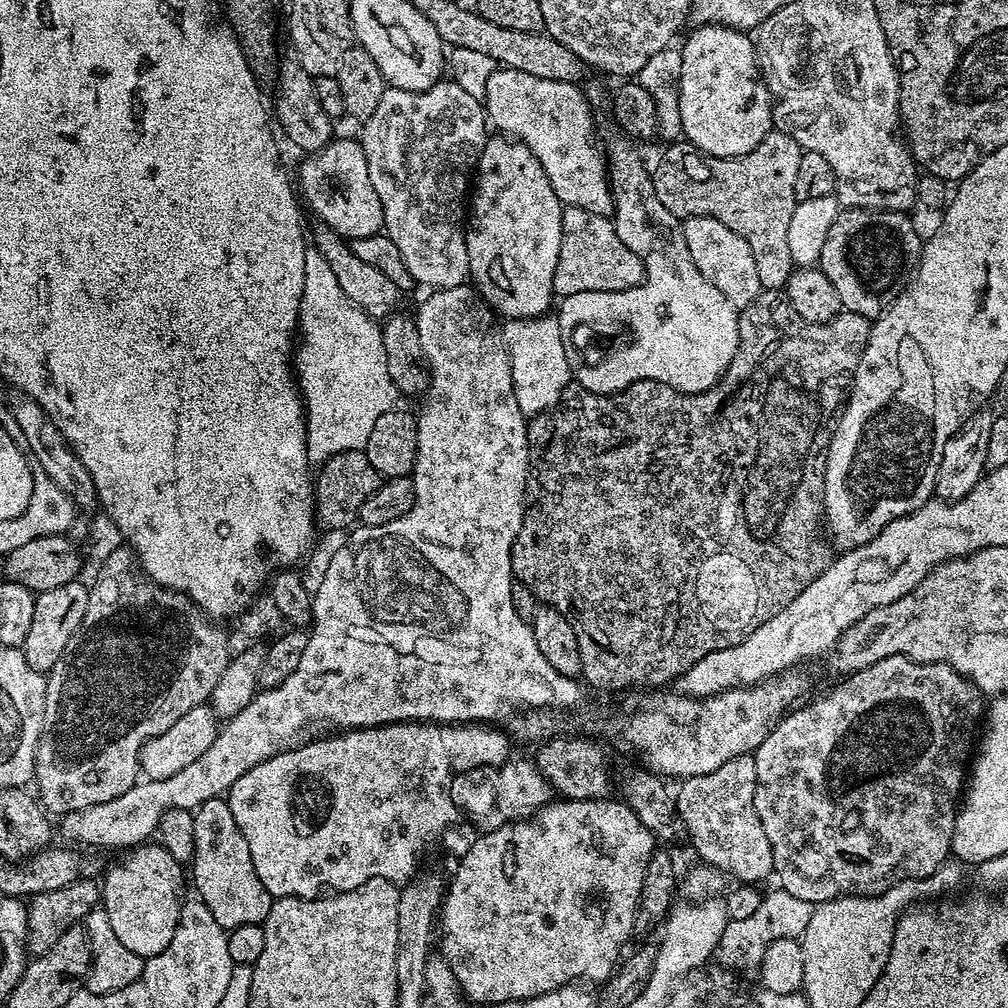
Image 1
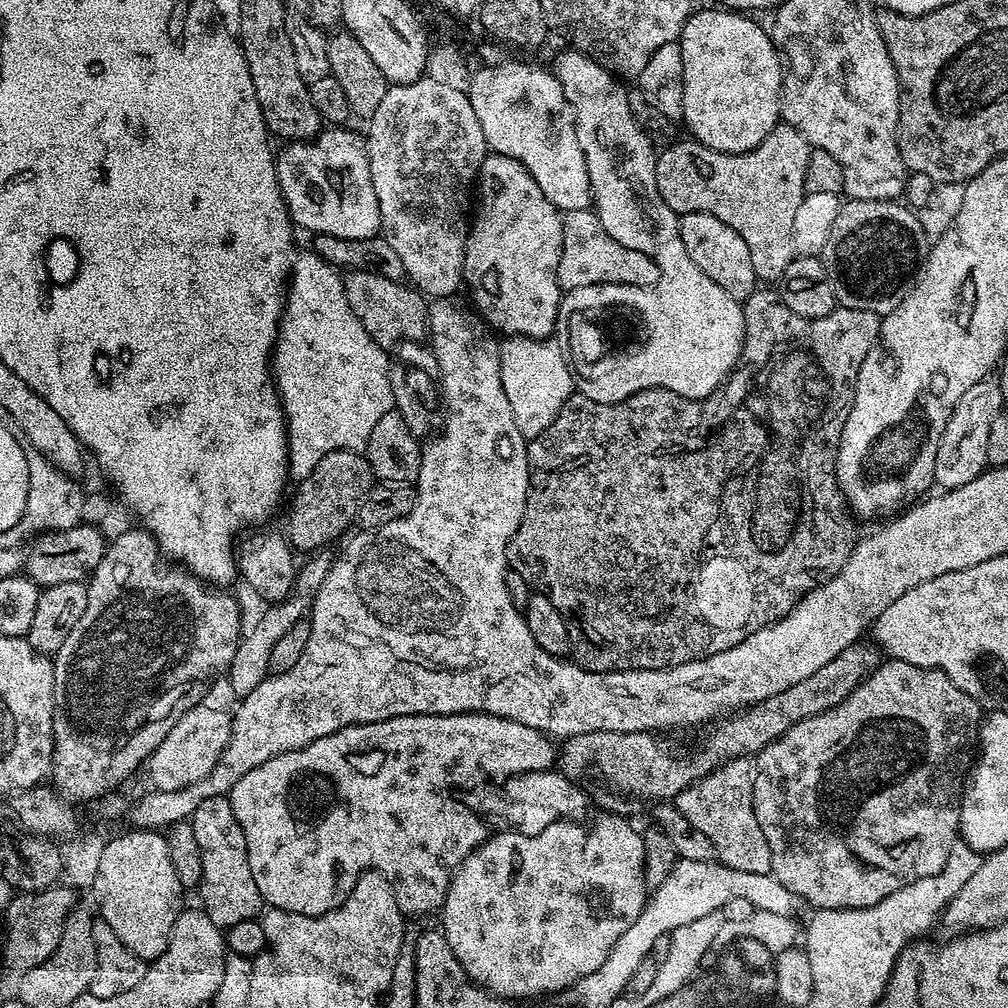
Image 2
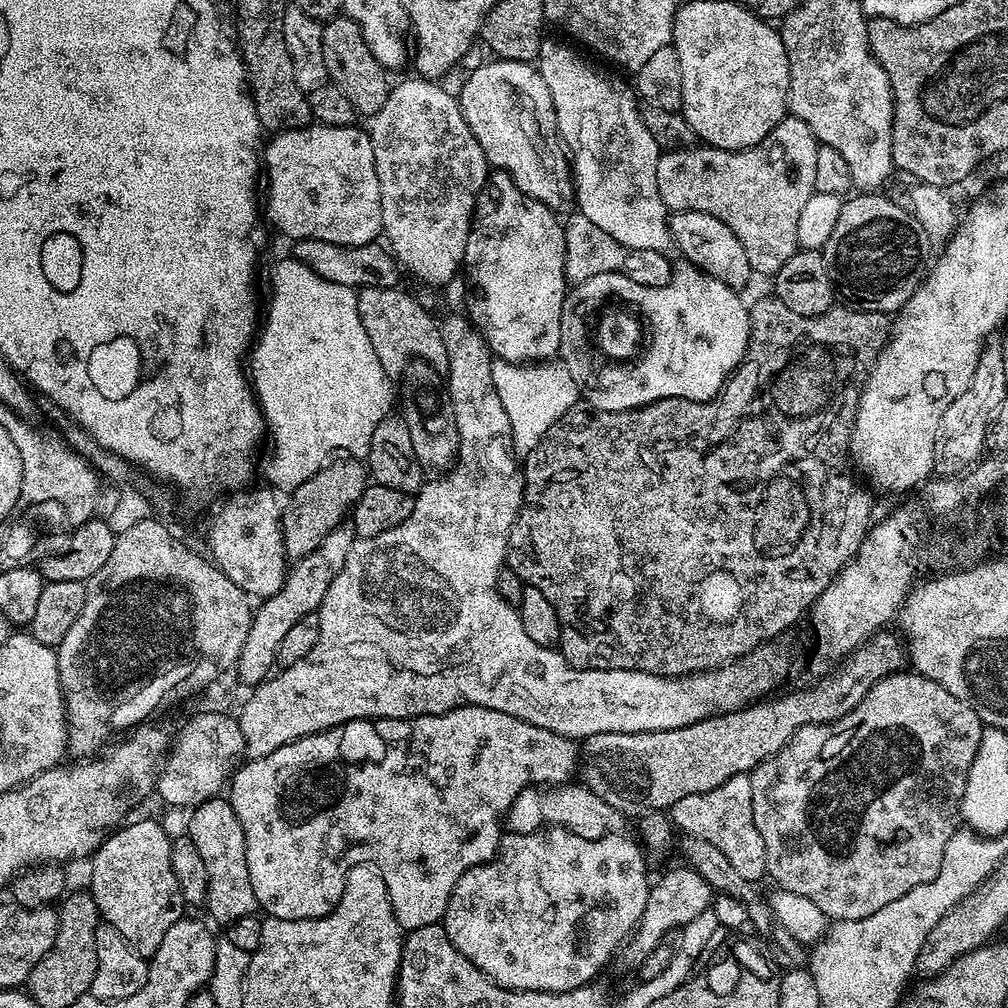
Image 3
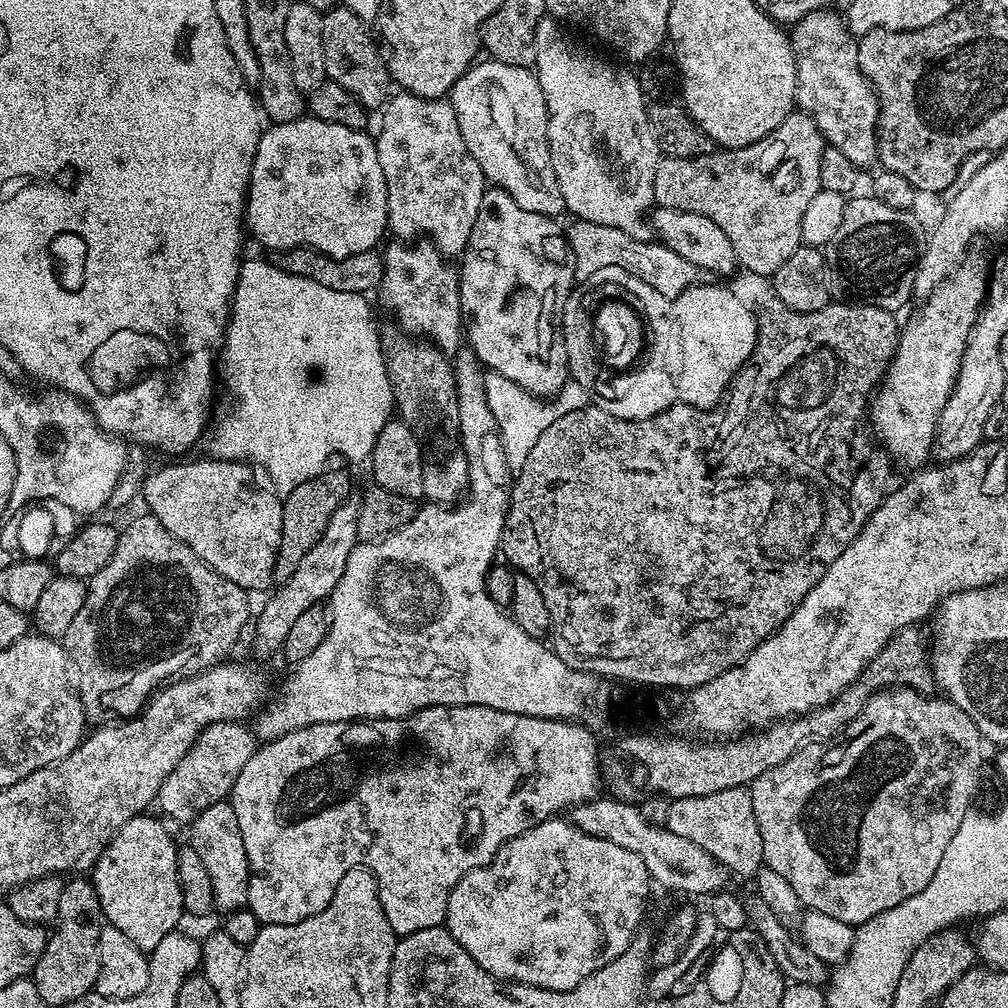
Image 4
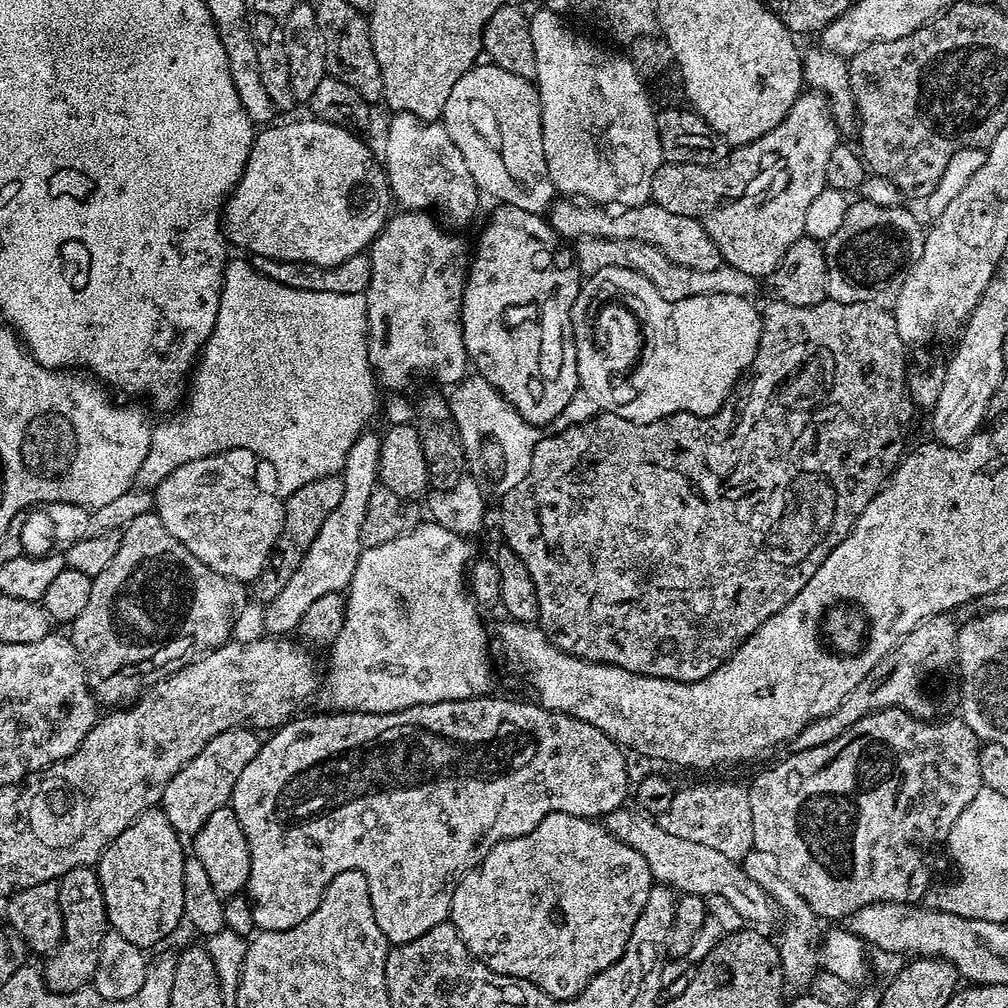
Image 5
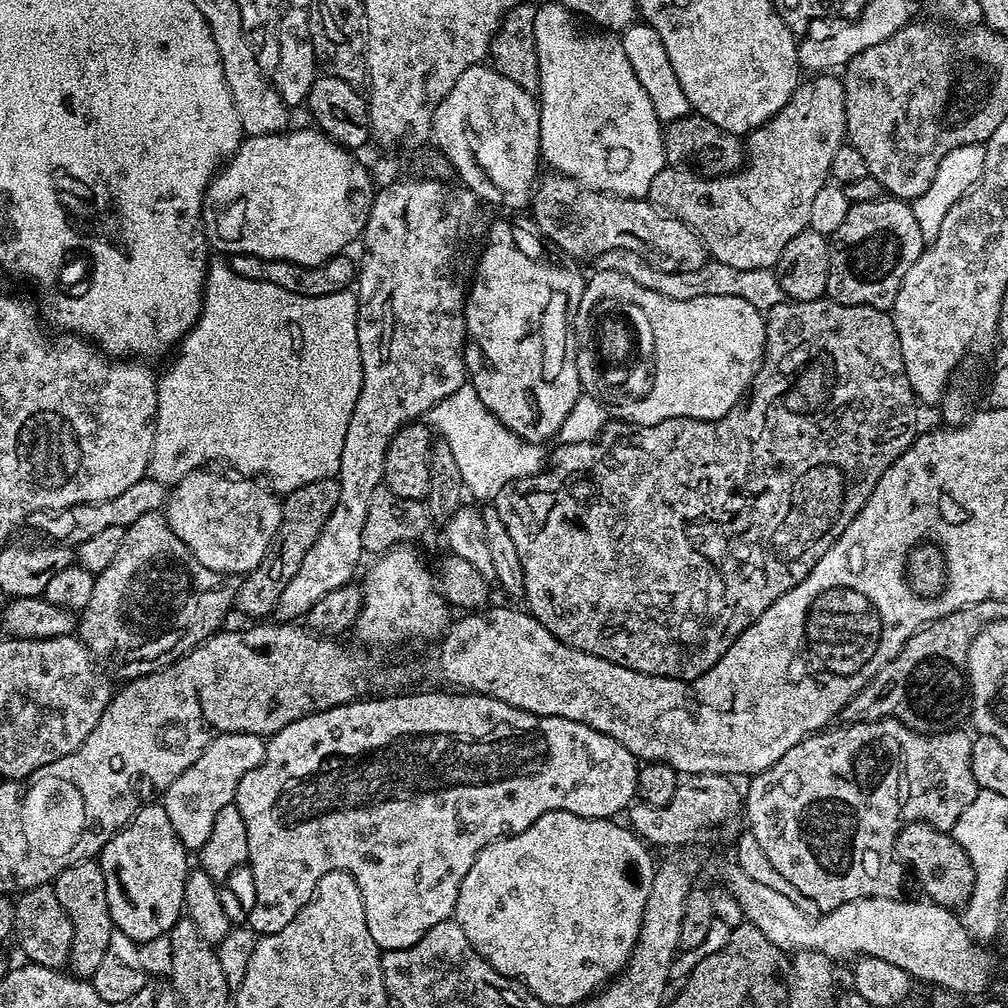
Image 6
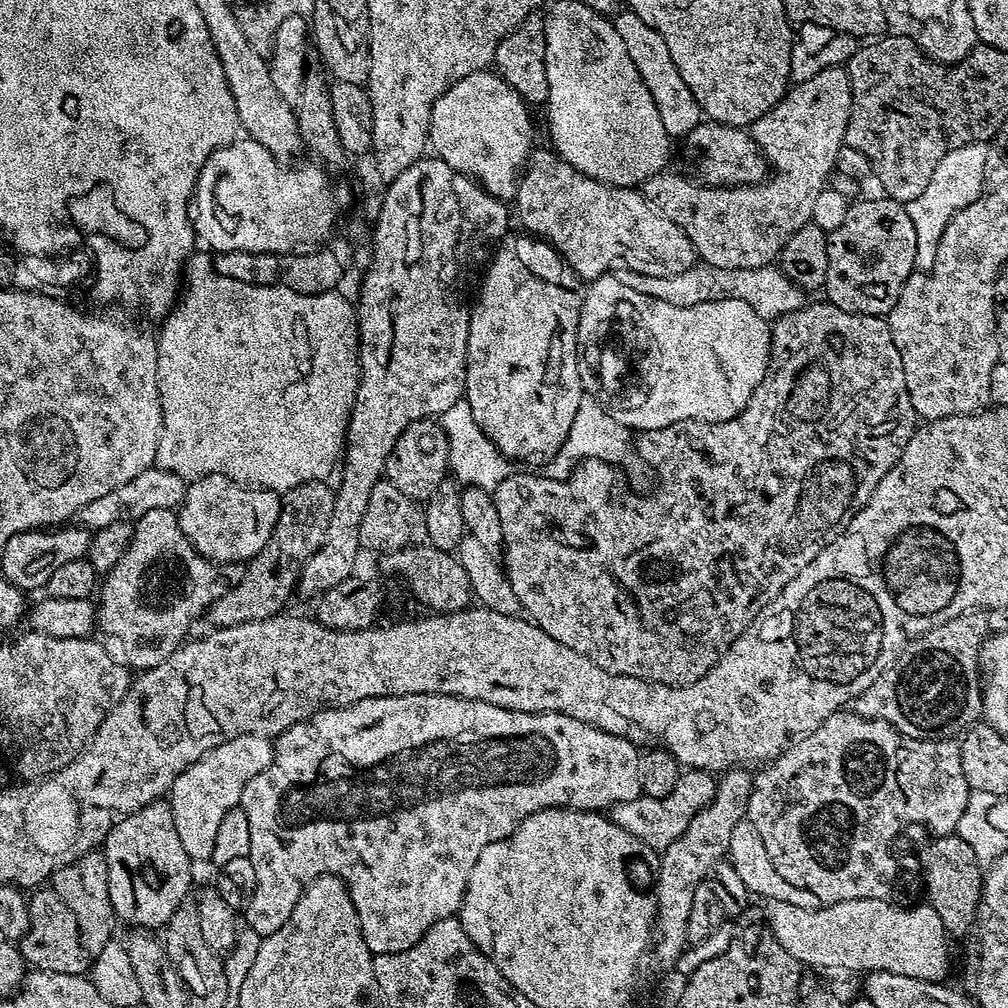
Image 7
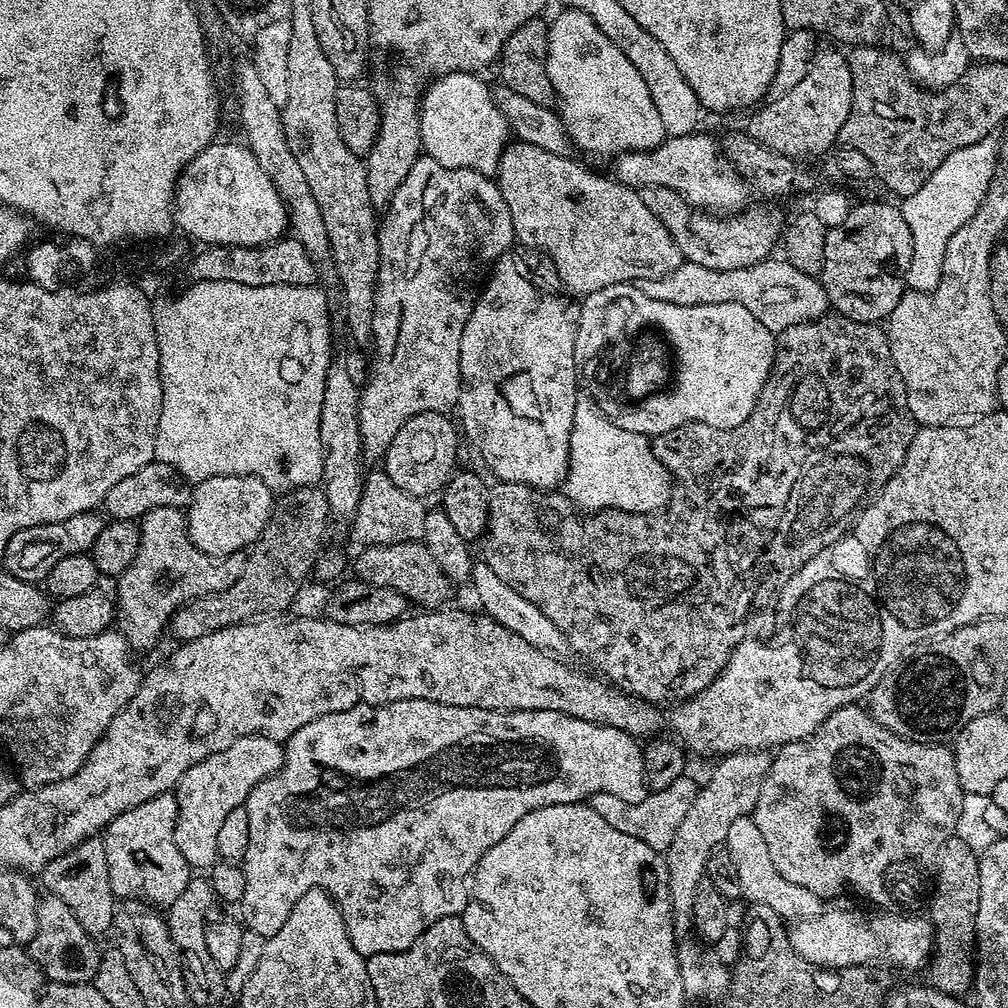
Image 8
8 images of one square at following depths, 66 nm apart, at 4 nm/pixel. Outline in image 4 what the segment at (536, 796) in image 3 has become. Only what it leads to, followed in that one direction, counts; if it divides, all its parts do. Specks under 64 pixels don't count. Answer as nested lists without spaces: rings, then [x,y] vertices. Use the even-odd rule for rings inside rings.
[[[599,796],[571,809],[570,819],[583,833],[610,841],[630,853],[638,854],[649,877],[672,892],[689,892],[692,896],[707,897],[721,891],[727,885],[724,883],[730,879],[724,865],[706,854],[702,846],[694,846],[694,842],[681,838],[666,826],[646,822],[635,803]]]

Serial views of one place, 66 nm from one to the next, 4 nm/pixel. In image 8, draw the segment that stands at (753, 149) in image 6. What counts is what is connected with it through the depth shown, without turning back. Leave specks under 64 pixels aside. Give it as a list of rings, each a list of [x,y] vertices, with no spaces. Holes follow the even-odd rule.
[[[843,51],[822,52],[808,64],[806,78],[802,78],[798,86],[786,90],[786,94],[769,99],[751,113],[752,125],[746,128],[748,135],[772,152],[801,158],[820,156],[828,151],[831,153],[837,147],[840,131],[852,109],[850,66]],[[642,188],[639,189],[642,202],[646,202],[646,210],[670,230],[670,238],[678,246],[680,253],[683,254],[685,261],[698,266],[706,266],[706,270],[738,270],[746,266],[754,266],[758,262],[769,259],[773,255],[772,247],[779,245],[782,240],[782,224],[780,228],[780,216],[772,208],[756,208],[745,210],[735,214],[725,215],[717,218],[712,214],[705,214],[697,210],[692,205],[687,204],[680,195],[669,188]]]

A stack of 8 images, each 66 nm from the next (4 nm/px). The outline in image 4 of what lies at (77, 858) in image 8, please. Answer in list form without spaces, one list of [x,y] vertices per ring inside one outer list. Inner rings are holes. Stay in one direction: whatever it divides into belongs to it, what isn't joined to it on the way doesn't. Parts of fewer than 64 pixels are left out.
[[[80,874],[73,875],[65,883],[62,898],[58,898],[58,914],[54,921],[56,933],[53,931],[49,935],[42,958],[38,958],[30,977],[38,994],[49,1006],[74,1002],[95,989],[98,978],[98,938],[104,923],[104,911],[91,879]]]

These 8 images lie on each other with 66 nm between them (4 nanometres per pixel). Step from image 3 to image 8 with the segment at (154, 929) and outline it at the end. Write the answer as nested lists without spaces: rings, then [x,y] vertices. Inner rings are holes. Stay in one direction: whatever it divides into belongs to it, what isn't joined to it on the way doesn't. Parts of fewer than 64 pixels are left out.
[[[163,792],[142,806],[134,806],[125,812],[119,812],[102,833],[106,846],[106,866],[110,866],[110,886],[112,893],[118,898],[137,896],[140,902],[148,906],[167,906],[186,890],[188,881],[193,879],[193,869],[188,867],[186,858],[182,858],[182,850],[178,850],[178,842],[174,842],[174,826],[178,818],[178,802],[172,792]]]

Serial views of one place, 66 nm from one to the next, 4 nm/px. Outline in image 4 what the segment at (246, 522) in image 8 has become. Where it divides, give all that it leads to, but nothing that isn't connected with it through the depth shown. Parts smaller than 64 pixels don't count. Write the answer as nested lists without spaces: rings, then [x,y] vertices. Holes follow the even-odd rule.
[[[203,458],[204,460],[194,460],[192,462],[180,462],[178,464],[170,464],[160,470],[154,471],[148,475],[142,484],[142,498],[145,504],[149,507],[149,513],[158,518],[162,526],[169,530],[170,534],[174,534],[182,542],[186,542],[186,546],[190,546],[190,550],[198,554],[202,558],[204,564],[214,569],[216,573],[222,574],[223,577],[229,578],[238,587],[247,592],[254,592],[273,583],[273,568],[277,558],[277,550],[280,548],[281,528],[282,528],[282,510],[283,501],[275,492],[267,487],[260,488],[254,482],[255,469],[245,461],[236,460],[218,460],[215,458]]]

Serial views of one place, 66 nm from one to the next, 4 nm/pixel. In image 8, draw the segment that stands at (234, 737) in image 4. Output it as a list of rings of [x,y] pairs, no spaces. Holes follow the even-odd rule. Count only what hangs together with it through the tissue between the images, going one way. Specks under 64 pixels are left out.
[[[261,735],[243,736],[238,738],[238,742],[226,746],[226,750],[202,758],[198,766],[190,766],[190,770],[182,774],[174,789],[178,802],[174,842],[178,842],[178,850],[182,850],[182,858],[186,858],[189,868],[208,870],[217,863],[218,833],[222,821],[230,815],[230,810],[246,802],[250,790],[254,790],[258,782],[273,776],[283,764],[284,744],[281,741]]]

